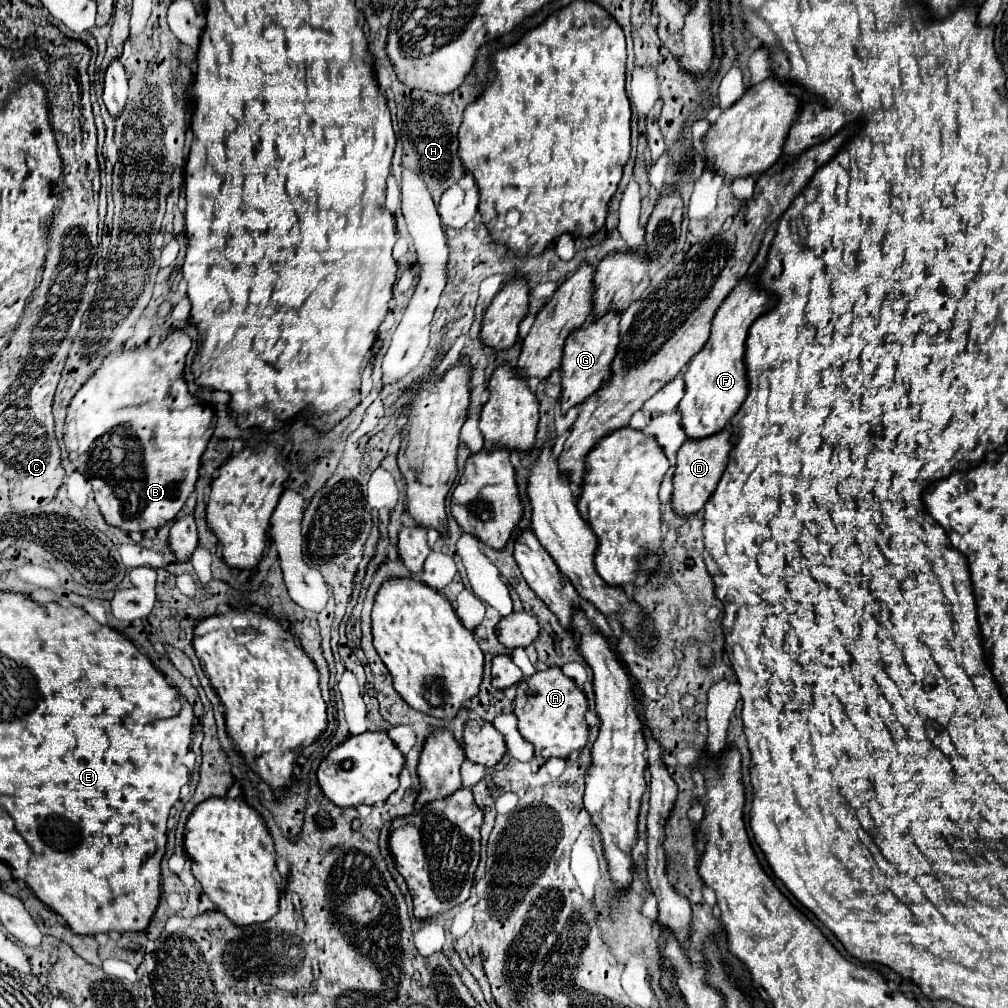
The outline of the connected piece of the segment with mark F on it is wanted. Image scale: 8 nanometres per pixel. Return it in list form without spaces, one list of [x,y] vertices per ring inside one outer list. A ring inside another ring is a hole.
[[[744,277],[730,293],[730,297],[722,303],[722,309],[718,309],[712,321],[712,335],[708,343],[698,355],[692,357],[690,365],[684,371],[686,393],[678,409],[682,415],[680,425],[686,433],[686,439],[704,439],[722,431],[742,407],[742,401],[746,399],[748,393],[748,377],[744,365],[748,329],[760,315],[774,307],[776,303],[774,299],[776,297],[760,289],[756,281]]]

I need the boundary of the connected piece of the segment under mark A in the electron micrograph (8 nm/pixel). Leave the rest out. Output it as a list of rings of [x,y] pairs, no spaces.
[[[548,667],[544,671],[534,673],[528,679],[522,679],[516,685],[516,701],[514,701],[514,715],[518,717],[518,731],[526,741],[530,741],[540,757],[562,757],[566,759],[572,751],[578,751],[588,741],[588,723],[584,721],[584,713],[588,709],[584,693],[576,687],[576,683],[562,673],[560,667]]]

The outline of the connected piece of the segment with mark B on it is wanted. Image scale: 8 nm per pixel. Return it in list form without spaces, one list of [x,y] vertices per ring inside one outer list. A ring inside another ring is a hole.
[[[172,331],[156,349],[144,347],[112,353],[70,401],[64,425],[70,461],[92,483],[104,521],[124,533],[146,533],[176,519],[198,481],[200,457],[214,433],[214,415],[210,407],[196,407],[198,399],[188,393],[184,359],[190,345],[192,341],[184,331]]]

